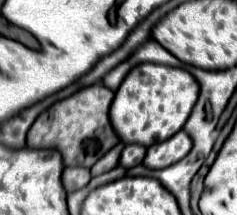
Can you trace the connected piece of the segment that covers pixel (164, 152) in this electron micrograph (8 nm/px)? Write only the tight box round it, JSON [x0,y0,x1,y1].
[144,131,192,169]

